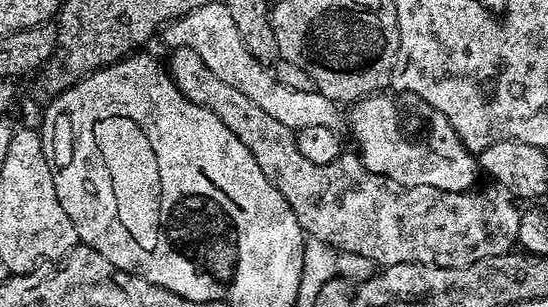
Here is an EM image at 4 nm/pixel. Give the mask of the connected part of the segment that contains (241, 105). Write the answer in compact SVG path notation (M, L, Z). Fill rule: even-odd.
M191 47L170 52L169 74L175 88L191 103L209 109L253 153L261 173L285 197L301 229L338 252L372 258L383 267L398 263L424 263L438 267L464 267L485 257L506 255L518 240L520 208L505 200L490 199L479 189L442 191L432 187L406 187L381 173L373 173L355 153L344 153L329 165L305 161L297 149L295 131L271 117L228 82L221 81Z

